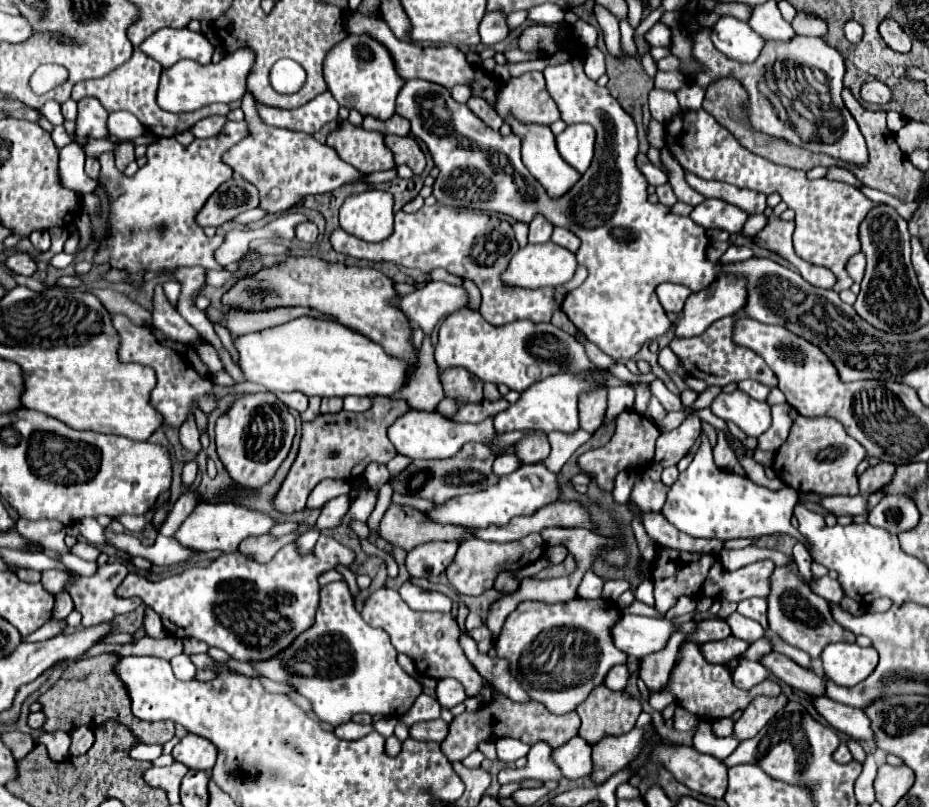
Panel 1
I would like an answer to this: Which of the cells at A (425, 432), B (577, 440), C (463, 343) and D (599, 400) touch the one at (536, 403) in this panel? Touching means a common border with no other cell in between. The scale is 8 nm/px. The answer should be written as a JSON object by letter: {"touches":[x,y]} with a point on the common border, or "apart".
{"A":{"touches":[494,426]},"B":{"touches":[562,431]},"C":{"touches":[554,374]},"D":{"touches":[578,400]}}

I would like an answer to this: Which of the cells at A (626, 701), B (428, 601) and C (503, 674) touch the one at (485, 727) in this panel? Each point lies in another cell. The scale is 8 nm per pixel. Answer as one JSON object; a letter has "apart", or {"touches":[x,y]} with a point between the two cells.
{"A":{"touches":[580,721]},"B":"apart","C":{"touches":[511,699]}}

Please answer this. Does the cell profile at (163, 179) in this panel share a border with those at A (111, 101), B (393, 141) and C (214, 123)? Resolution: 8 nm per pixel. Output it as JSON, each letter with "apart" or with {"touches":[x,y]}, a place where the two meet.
{"A":{"touches":[165,136]},"B":"apart","C":{"touches":[214,134]}}

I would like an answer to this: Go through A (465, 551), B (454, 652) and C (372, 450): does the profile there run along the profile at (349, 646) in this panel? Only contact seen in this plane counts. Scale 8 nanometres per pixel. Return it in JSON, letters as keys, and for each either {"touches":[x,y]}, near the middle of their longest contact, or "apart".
{"A":"apart","B":{"touches":[379,628]},"C":"apart"}

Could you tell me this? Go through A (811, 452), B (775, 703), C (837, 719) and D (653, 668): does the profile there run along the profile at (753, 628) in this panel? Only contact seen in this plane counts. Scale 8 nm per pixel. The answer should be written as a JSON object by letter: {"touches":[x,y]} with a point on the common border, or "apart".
{"A":"apart","B":"apart","C":"apart","D":"apart"}

